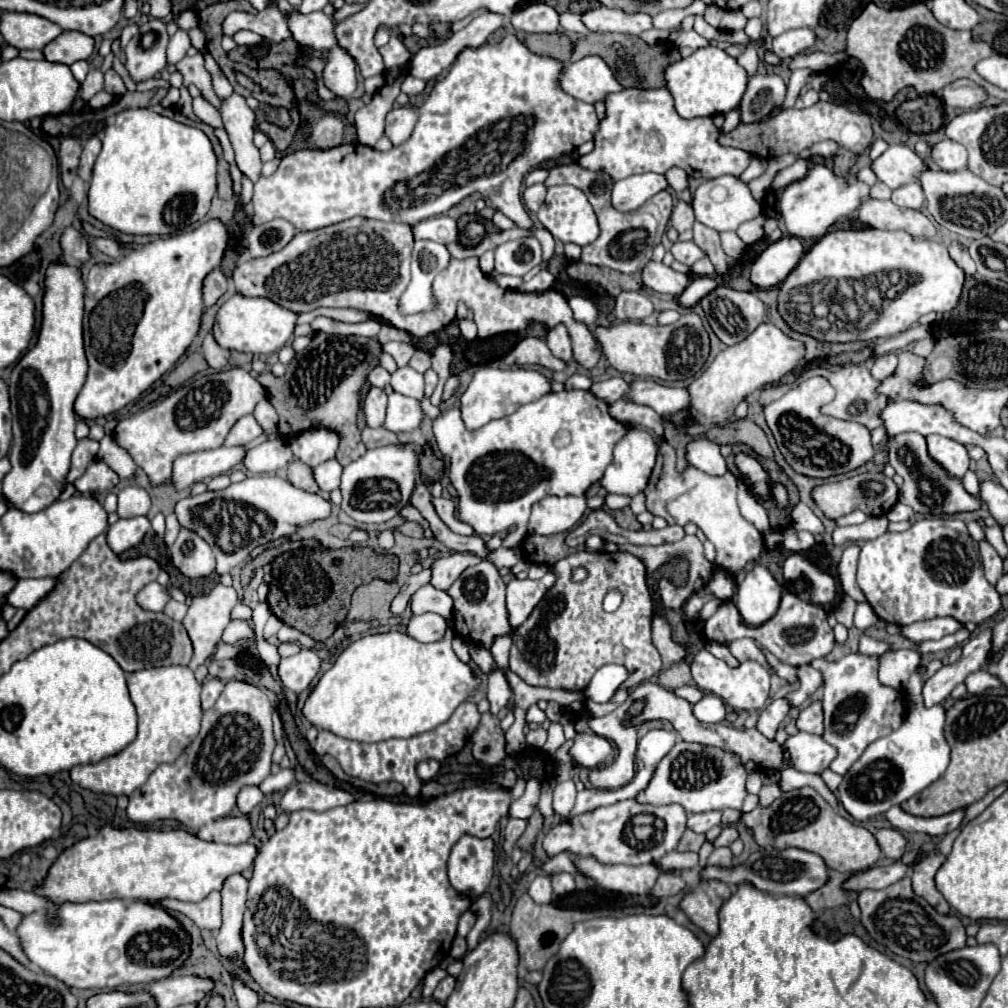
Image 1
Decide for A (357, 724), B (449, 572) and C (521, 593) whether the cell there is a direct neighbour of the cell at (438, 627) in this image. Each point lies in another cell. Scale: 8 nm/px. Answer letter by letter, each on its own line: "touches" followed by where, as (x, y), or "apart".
A: touches (420, 640)
B: apart
C: apart

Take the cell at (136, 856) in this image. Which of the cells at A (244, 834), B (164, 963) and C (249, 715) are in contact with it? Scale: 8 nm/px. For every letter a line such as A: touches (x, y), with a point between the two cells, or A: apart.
A: touches (218, 842)
B: touches (96, 900)
C: touches (138, 825)

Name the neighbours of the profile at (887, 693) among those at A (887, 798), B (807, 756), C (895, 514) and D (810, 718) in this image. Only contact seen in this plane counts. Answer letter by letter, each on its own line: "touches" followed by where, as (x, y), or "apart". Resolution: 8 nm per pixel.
A: touches (876, 740)
B: touches (835, 749)
C: apart
D: touches (823, 717)

